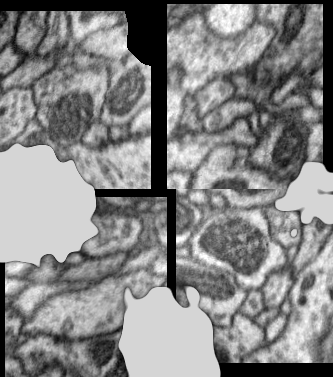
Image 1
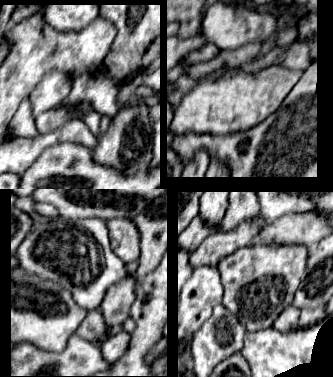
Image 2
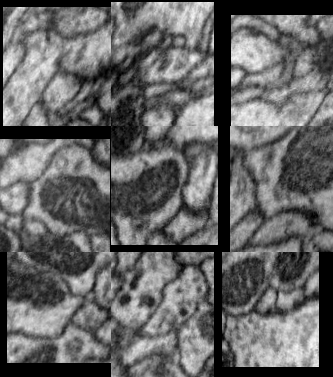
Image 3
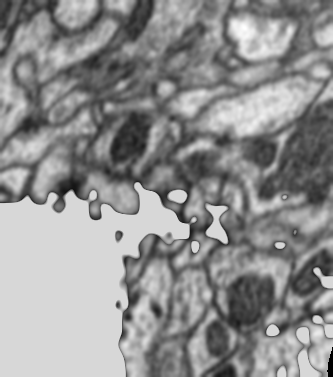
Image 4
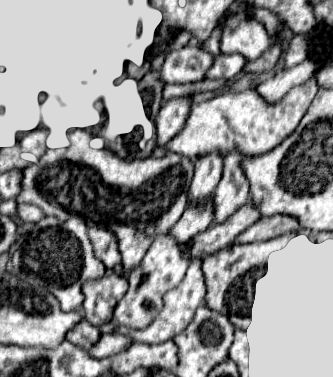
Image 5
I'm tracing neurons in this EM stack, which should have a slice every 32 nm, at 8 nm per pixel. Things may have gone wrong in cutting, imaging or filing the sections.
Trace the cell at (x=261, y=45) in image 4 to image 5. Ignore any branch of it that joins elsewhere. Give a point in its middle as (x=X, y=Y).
(x=251, y=40)

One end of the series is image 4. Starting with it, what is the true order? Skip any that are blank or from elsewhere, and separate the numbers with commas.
4, 1, 2, 3, 5

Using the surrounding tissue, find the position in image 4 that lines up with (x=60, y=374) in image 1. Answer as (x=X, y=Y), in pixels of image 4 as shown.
(x=220, y=178)

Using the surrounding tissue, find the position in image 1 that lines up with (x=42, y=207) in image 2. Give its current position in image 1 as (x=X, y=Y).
(x=208, y=201)

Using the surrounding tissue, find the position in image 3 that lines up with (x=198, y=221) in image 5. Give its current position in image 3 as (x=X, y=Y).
(x=195, y=220)

